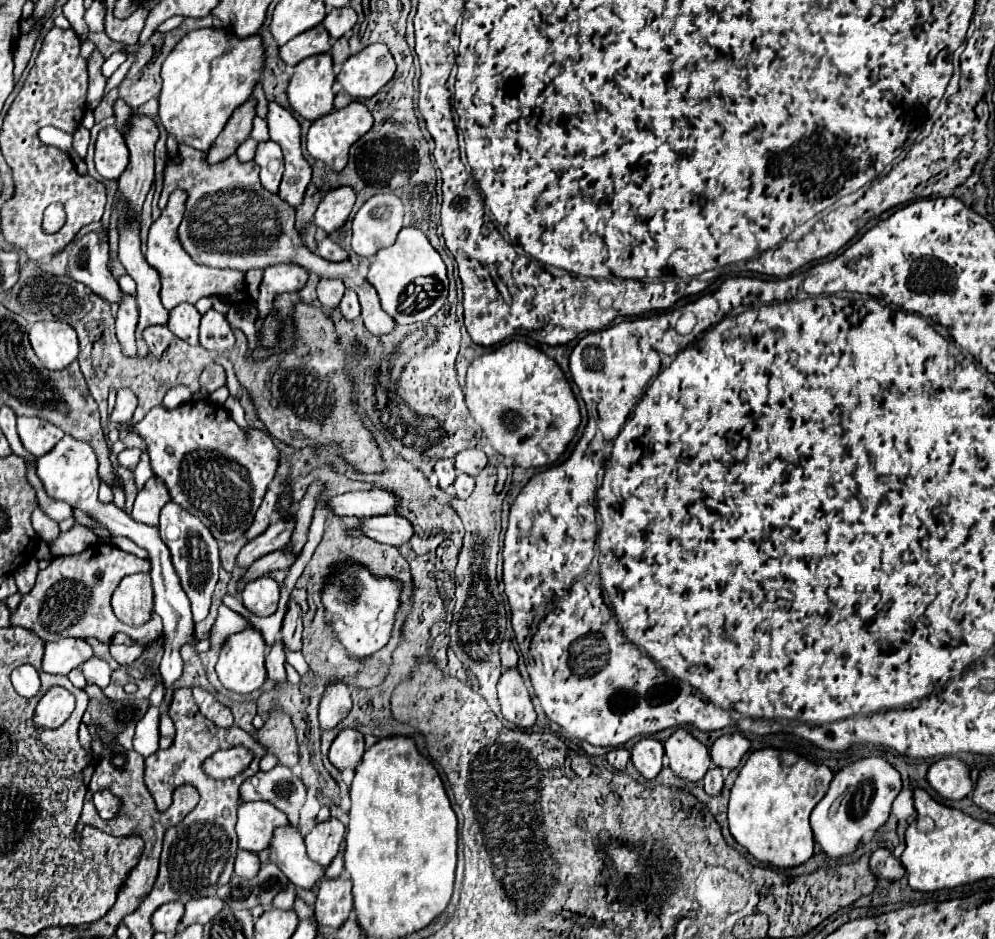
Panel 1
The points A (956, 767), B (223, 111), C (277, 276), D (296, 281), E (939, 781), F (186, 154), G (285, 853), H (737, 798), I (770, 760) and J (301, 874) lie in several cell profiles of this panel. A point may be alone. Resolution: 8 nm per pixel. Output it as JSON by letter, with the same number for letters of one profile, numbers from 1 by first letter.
{"A":1,"B":2,"C":3,"D":3,"E":1,"F":4,"G":5,"H":6,"I":6,"J":5}

